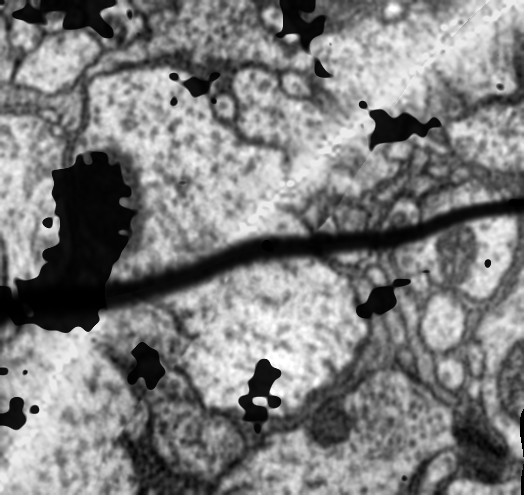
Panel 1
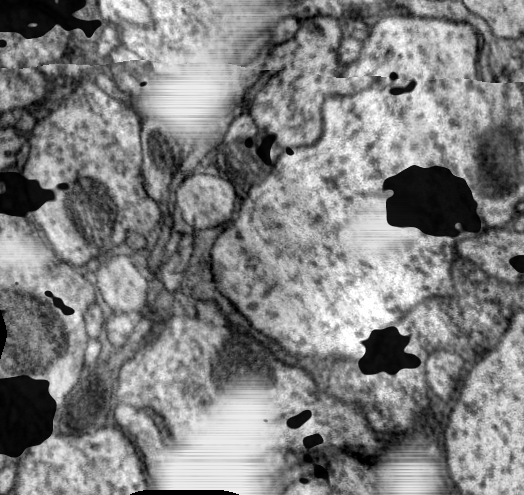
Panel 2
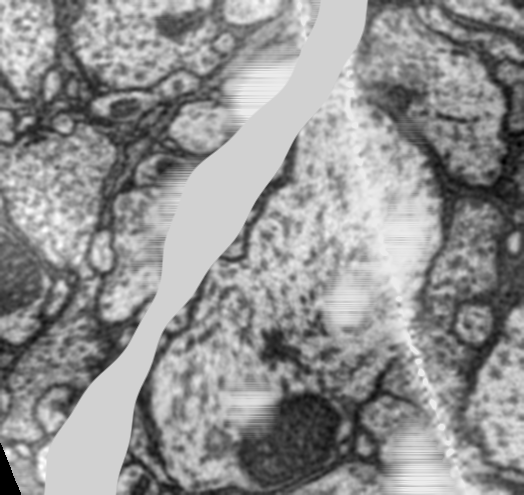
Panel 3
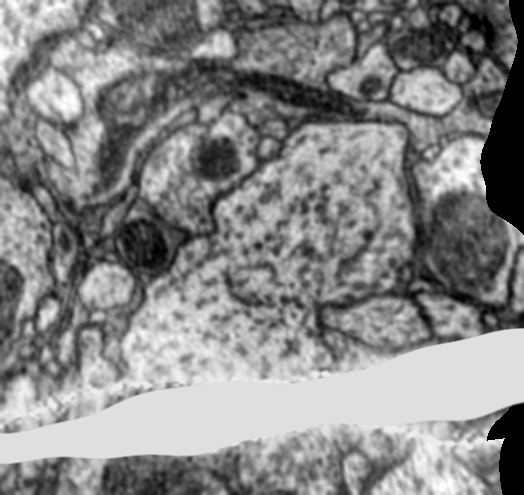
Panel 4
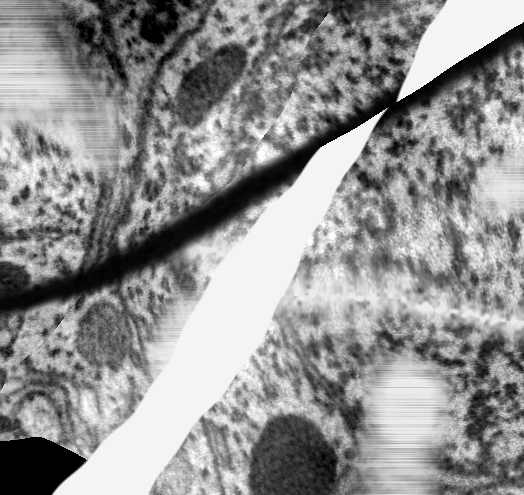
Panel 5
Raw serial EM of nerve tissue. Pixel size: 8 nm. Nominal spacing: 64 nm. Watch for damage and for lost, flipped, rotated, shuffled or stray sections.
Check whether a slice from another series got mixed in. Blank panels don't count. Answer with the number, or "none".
5

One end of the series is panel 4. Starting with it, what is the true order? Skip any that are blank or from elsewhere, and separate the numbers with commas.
4, 2, 1, 3

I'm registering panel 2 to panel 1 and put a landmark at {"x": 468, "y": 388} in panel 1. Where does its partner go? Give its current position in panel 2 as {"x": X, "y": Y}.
{"x": 101, "y": 338}

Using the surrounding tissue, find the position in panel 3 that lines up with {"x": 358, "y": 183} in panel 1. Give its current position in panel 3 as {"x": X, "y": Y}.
{"x": 103, "y": 151}

